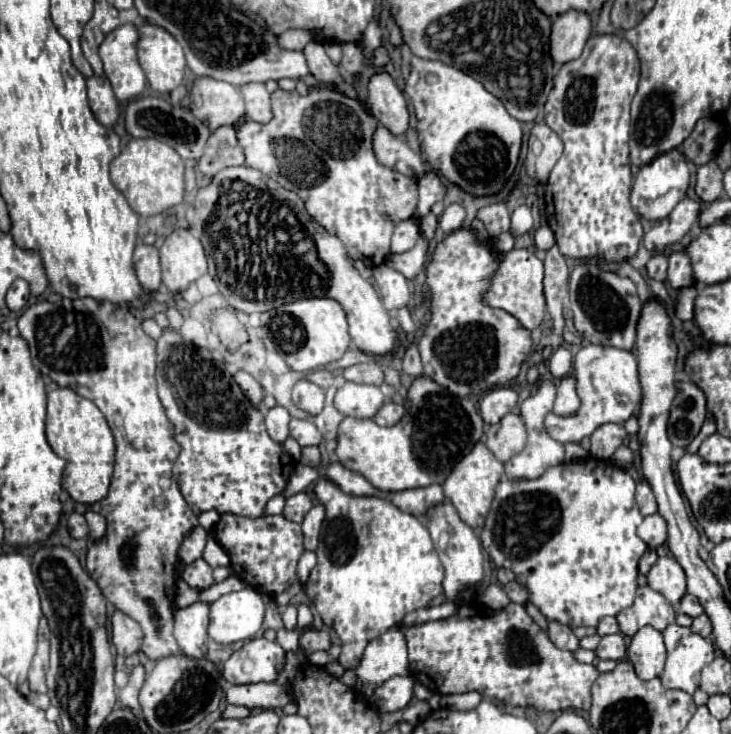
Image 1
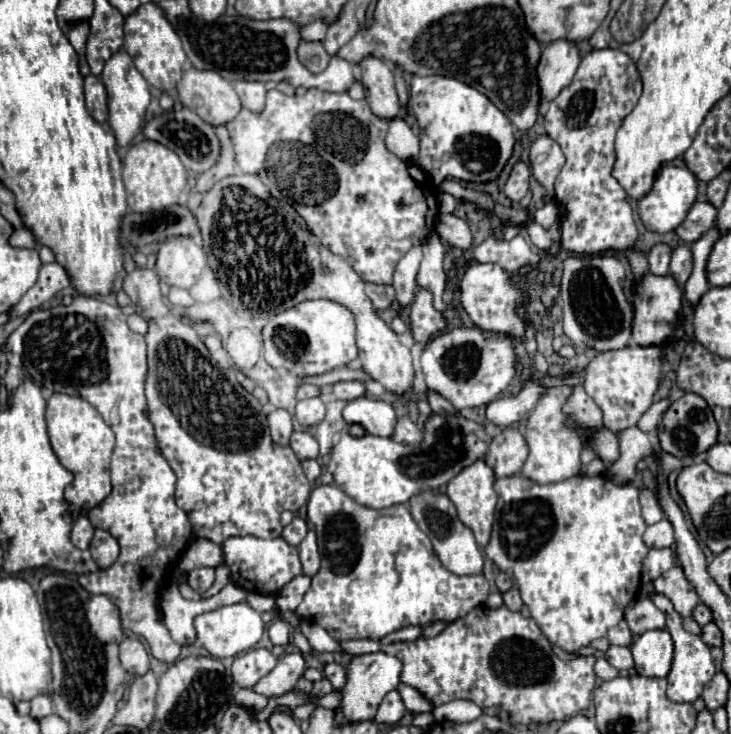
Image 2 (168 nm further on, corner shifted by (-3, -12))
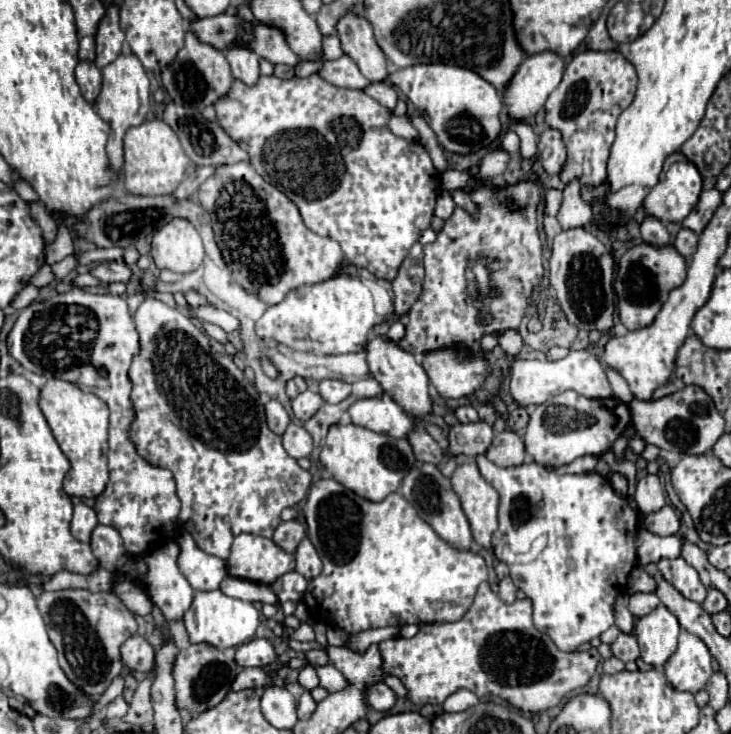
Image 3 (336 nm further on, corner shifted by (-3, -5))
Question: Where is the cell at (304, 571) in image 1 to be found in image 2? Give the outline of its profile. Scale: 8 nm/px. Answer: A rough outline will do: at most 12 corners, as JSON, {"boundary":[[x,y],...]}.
{"boundary":[[297,576],[277,594],[281,612],[295,610],[311,588],[309,576]]}

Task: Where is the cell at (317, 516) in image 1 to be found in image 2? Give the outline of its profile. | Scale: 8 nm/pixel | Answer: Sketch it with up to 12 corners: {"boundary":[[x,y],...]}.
{"boundary":[[315,532],[297,546],[305,576],[319,570],[319,552]]}

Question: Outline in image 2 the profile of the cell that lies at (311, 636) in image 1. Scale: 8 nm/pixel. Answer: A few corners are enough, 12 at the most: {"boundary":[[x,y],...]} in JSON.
{"boundary":[[301,652],[283,654],[253,690],[267,698],[287,694],[303,676]]}

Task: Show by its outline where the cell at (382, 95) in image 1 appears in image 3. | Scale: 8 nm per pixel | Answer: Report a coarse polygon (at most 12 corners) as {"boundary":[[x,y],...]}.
{"boundary":[[365,17],[337,25],[345,55],[371,83],[387,81],[387,59]]}

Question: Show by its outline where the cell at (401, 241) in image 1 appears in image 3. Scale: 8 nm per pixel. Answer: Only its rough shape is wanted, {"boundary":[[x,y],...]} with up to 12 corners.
{"boundary":[[415,243],[393,281],[395,313],[417,301],[423,285],[423,245]]}

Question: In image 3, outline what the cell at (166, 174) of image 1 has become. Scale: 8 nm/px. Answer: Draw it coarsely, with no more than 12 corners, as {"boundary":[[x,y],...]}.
{"boundary":[[161,119],[125,135],[125,189],[171,195],[189,165]]}

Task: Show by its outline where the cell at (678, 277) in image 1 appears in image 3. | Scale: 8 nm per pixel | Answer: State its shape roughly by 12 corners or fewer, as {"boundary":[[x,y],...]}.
{"boundary":[[681,229],[673,247],[689,261],[697,249],[699,235]]}

